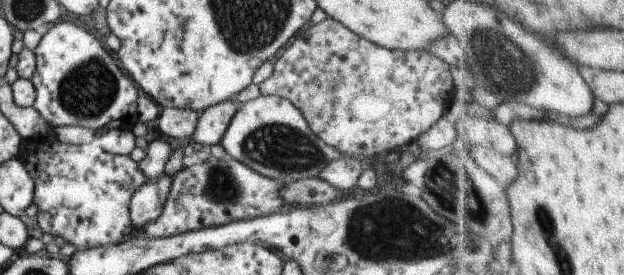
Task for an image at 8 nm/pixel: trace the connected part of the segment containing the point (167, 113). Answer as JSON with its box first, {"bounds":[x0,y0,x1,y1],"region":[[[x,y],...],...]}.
{"bounds":[158,107,200,139],"region":[[[170,107],[162,109],[158,117],[161,134],[171,139],[191,138],[197,127],[200,114],[190,109]]]}

